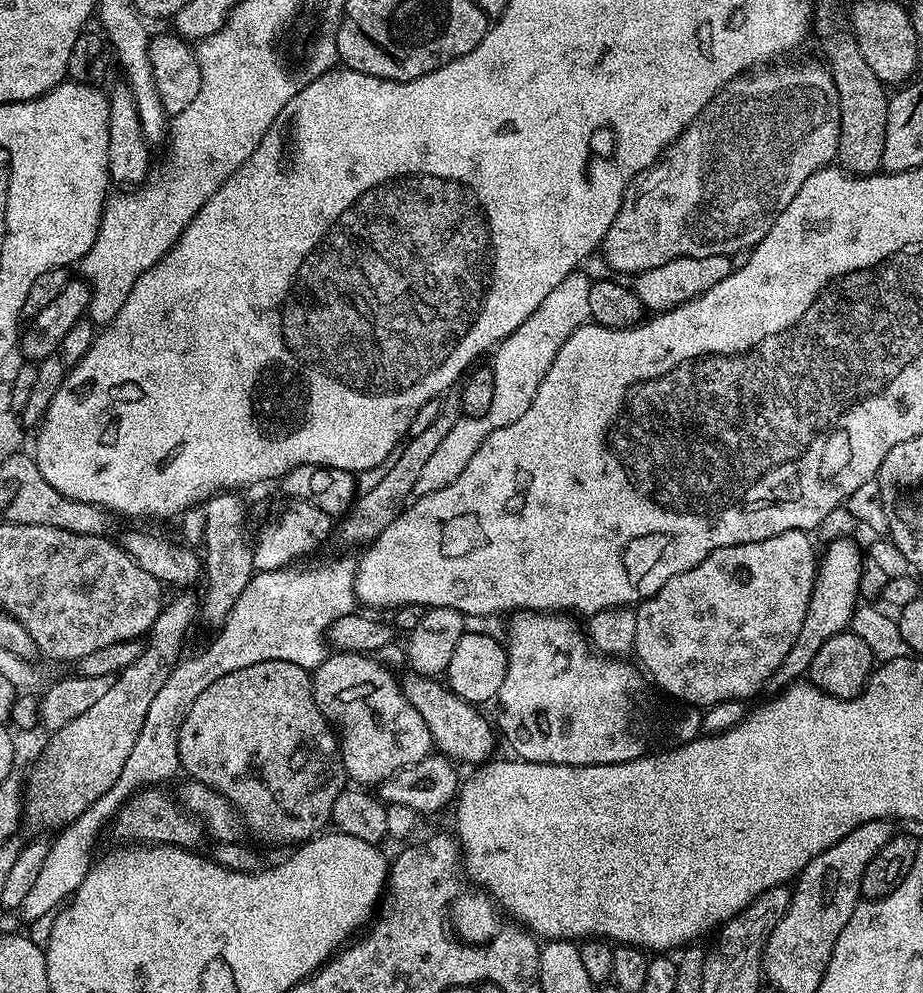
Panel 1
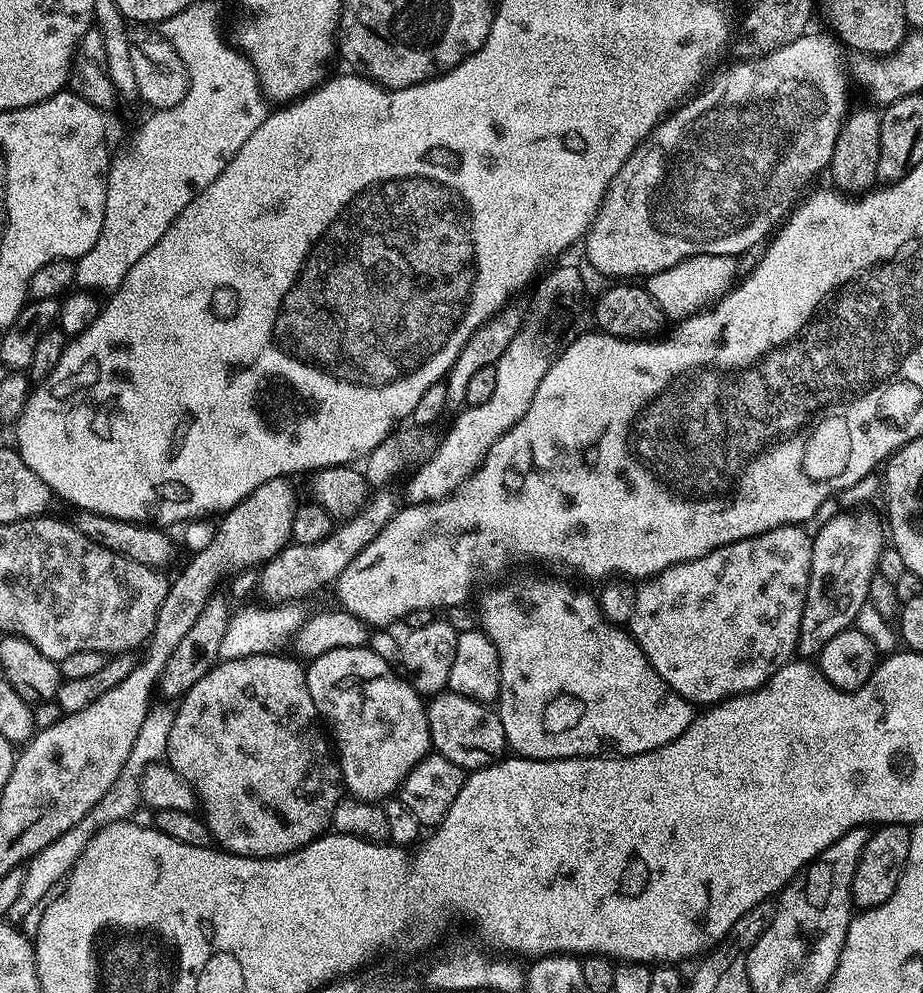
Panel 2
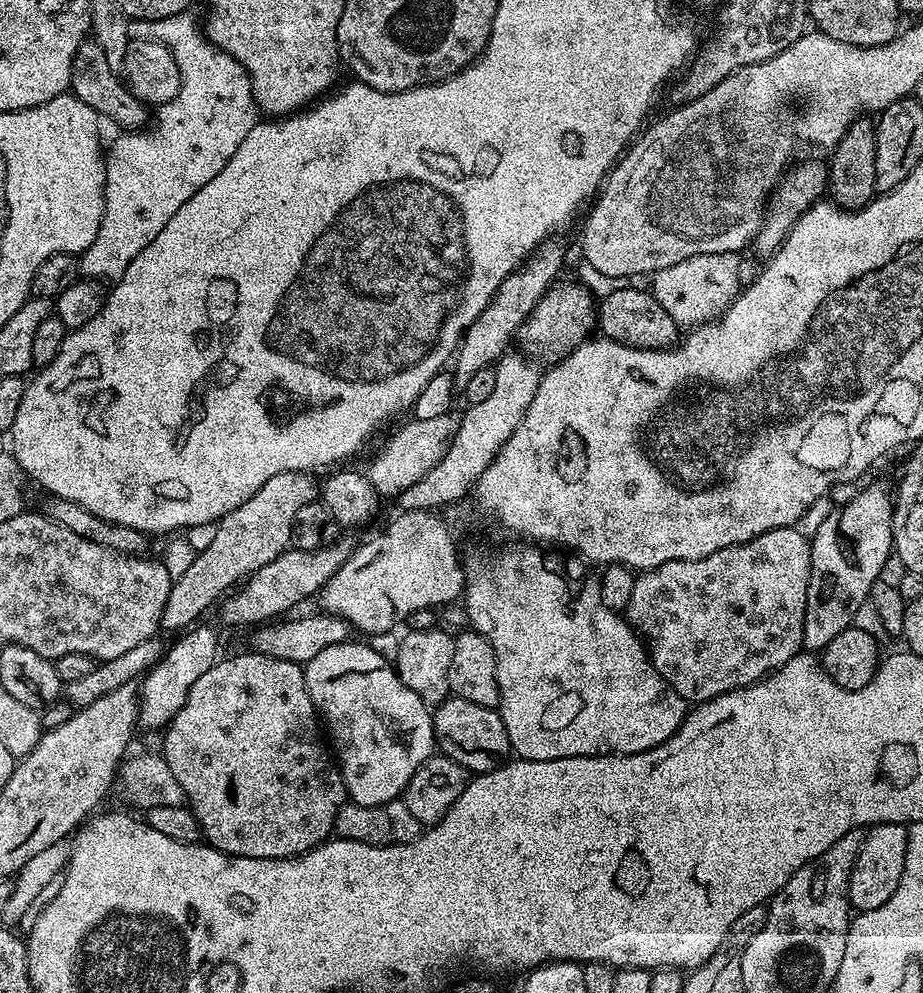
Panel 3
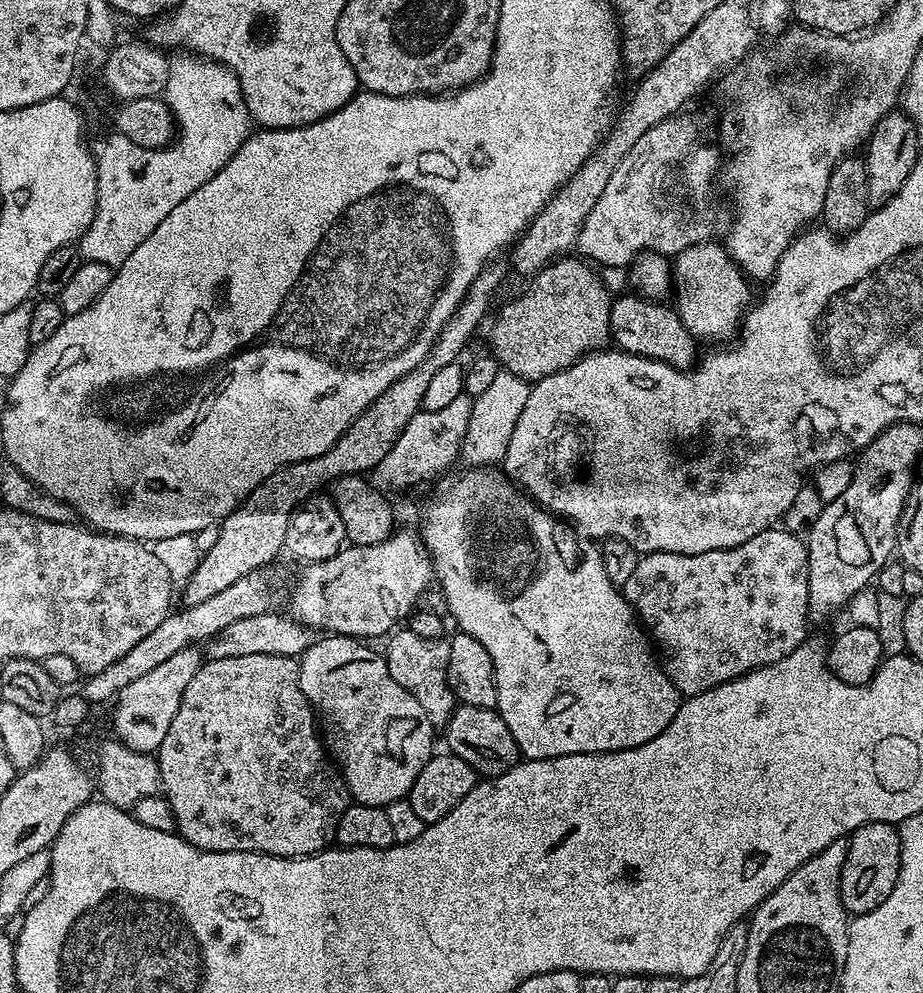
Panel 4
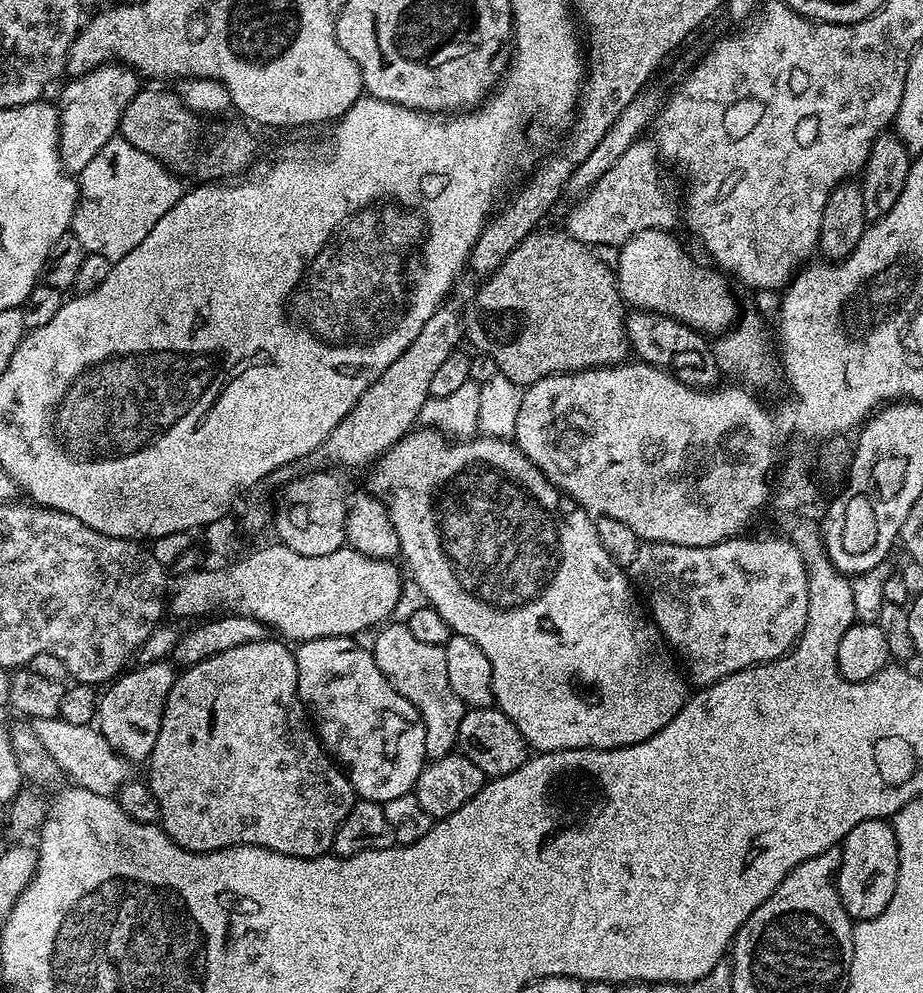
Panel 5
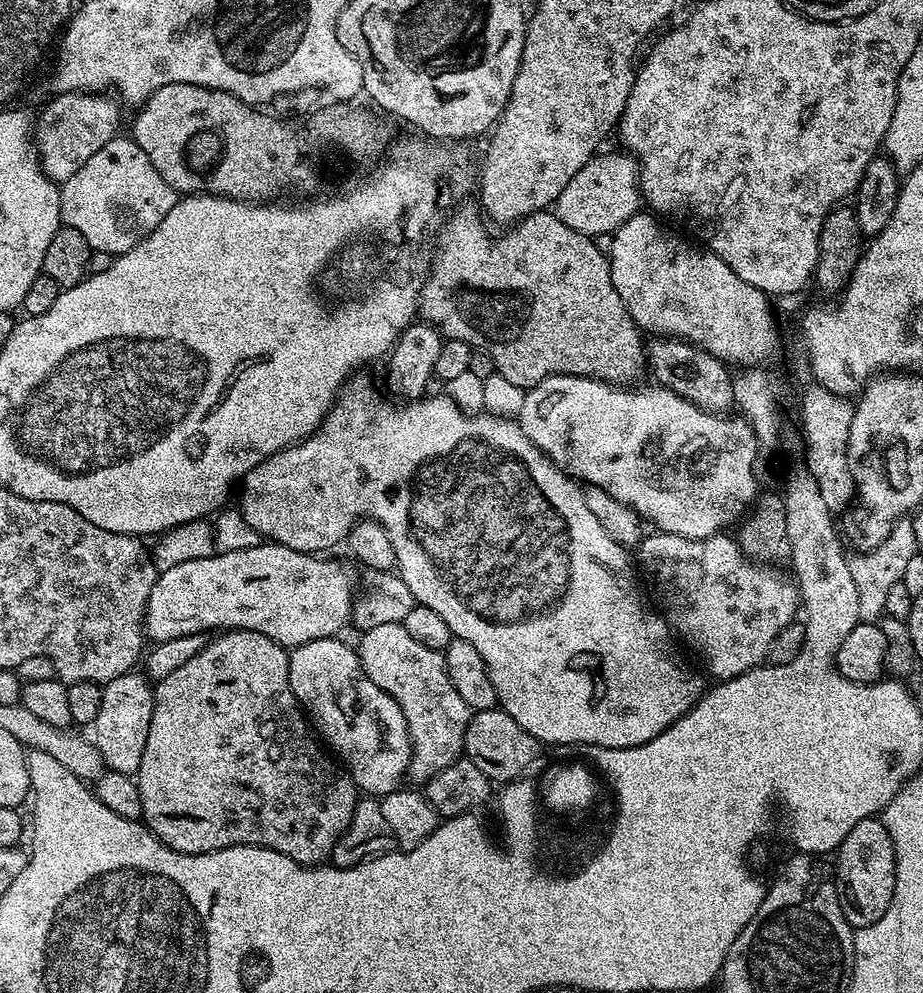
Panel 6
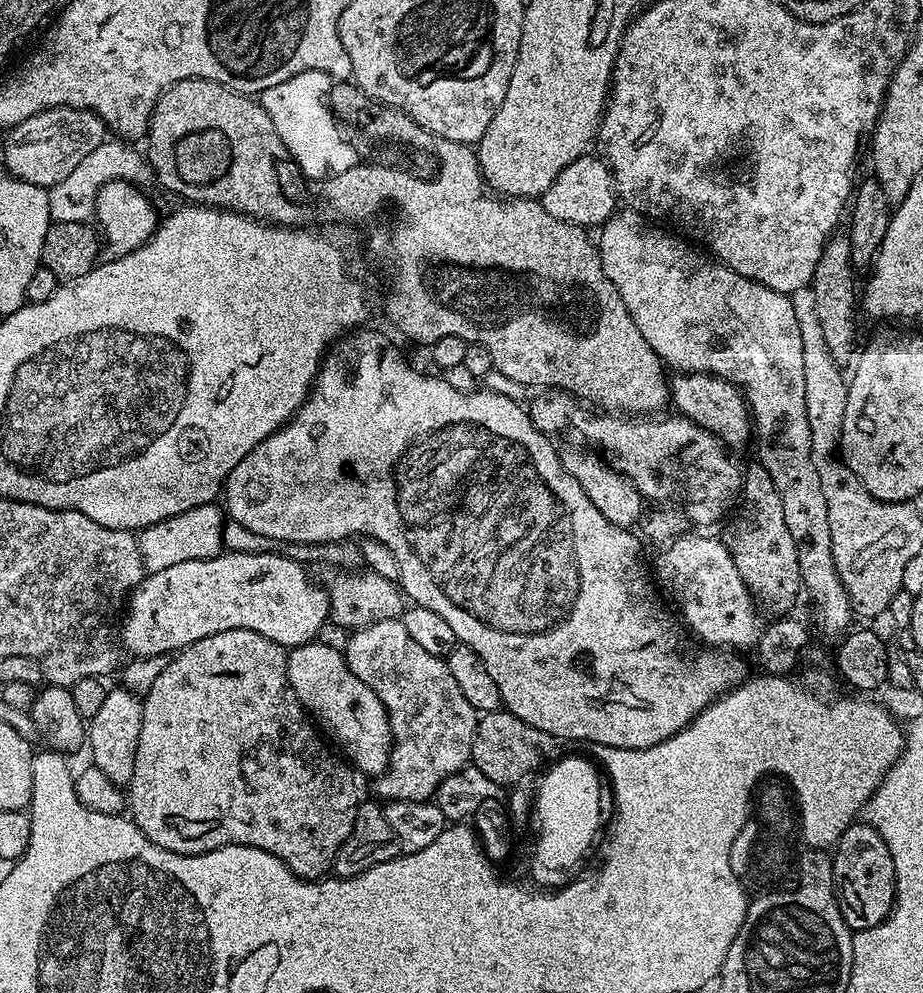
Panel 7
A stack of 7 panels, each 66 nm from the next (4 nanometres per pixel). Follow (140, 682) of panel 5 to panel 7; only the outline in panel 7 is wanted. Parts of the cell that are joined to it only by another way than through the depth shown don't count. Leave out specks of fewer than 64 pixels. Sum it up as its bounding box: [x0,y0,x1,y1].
[86,686,142,786]

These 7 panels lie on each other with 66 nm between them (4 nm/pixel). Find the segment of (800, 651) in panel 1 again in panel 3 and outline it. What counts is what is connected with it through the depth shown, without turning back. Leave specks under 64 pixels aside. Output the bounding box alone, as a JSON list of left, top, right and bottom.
[803,484,894,653]

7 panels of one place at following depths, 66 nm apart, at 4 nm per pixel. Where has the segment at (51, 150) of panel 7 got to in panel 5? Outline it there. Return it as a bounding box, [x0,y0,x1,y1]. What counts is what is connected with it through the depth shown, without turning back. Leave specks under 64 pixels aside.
[58,62,142,174]

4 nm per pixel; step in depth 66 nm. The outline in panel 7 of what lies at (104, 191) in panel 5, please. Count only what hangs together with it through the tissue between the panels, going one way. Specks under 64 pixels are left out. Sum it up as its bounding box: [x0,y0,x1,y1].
[47,138,154,222]

